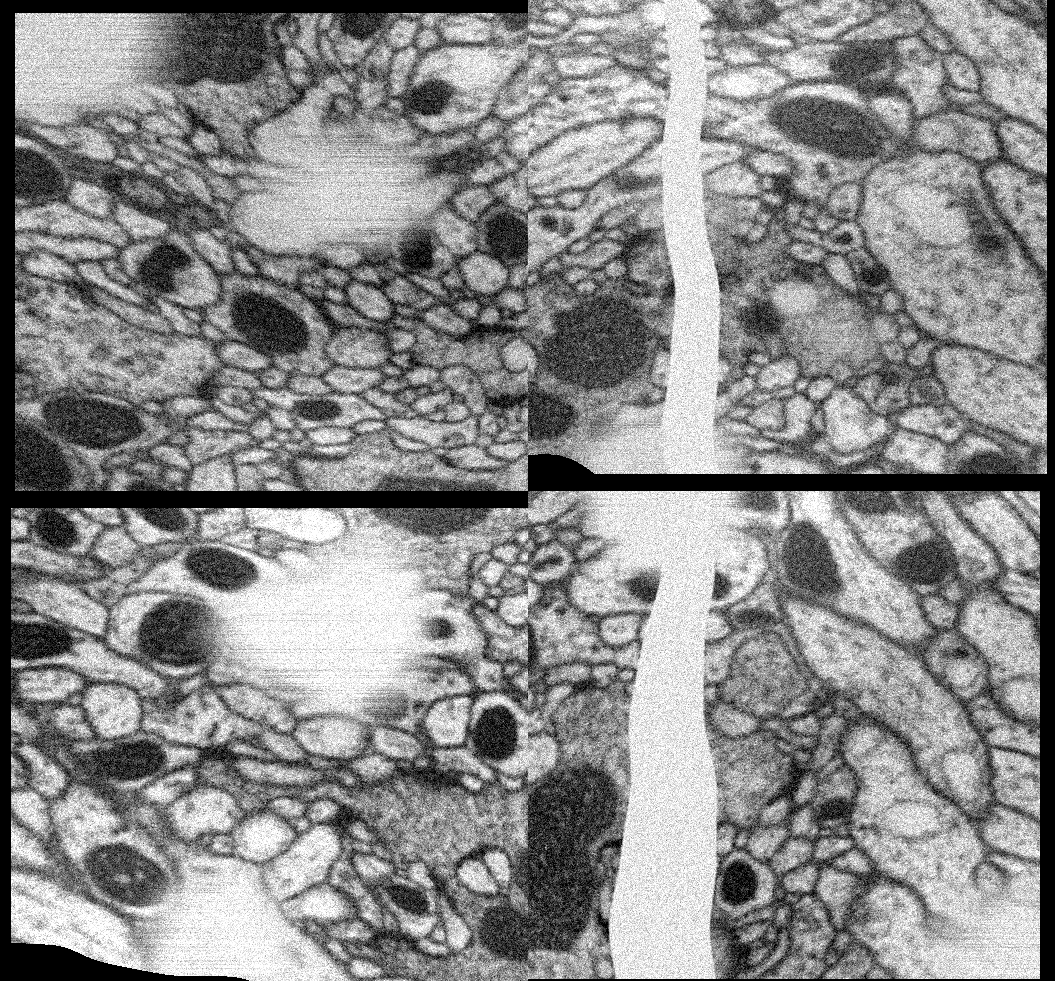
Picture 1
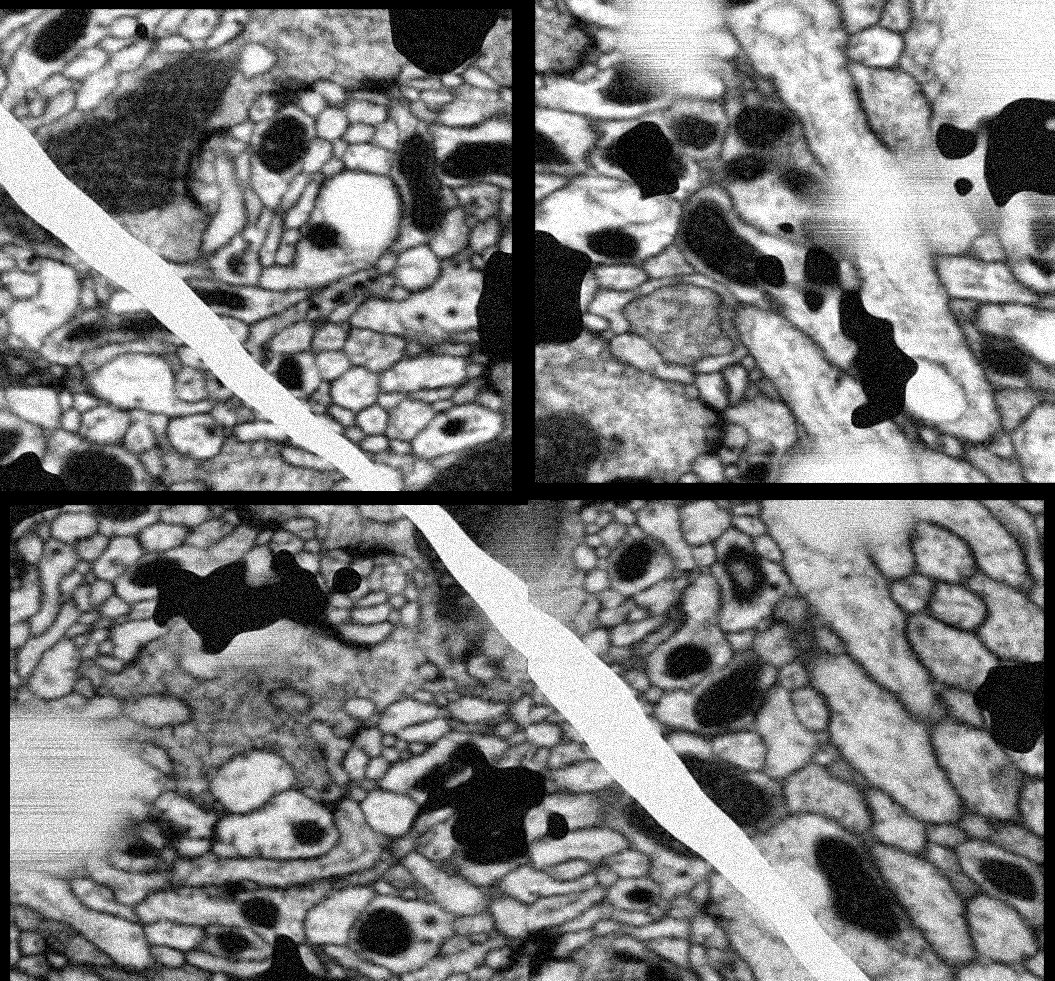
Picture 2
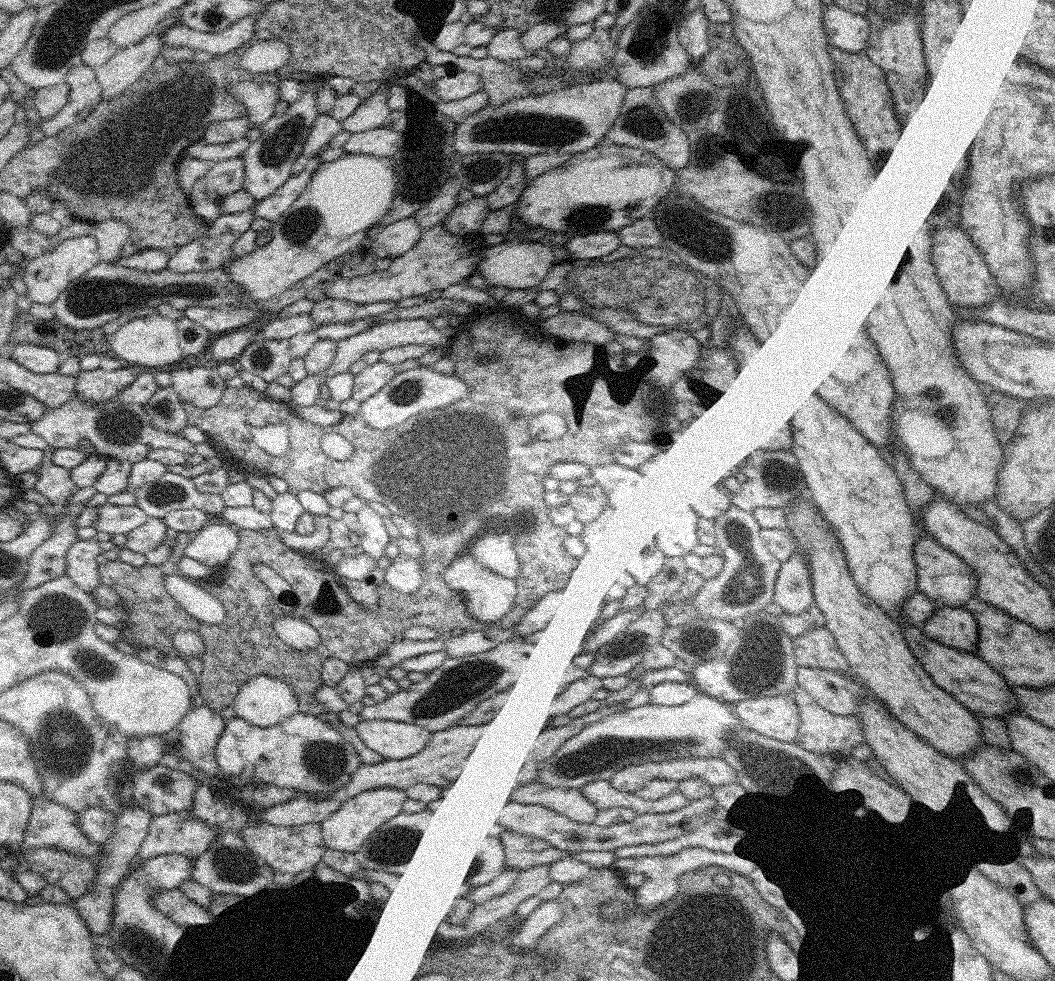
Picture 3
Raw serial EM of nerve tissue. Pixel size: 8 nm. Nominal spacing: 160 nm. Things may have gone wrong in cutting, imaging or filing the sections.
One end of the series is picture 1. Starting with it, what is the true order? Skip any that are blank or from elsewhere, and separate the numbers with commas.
1, 2, 3

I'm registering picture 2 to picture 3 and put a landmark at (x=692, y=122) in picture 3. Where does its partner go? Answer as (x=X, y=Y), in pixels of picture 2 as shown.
(x=703, y=154)

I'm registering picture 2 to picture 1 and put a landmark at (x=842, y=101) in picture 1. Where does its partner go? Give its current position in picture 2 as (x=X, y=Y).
(x=696, y=749)

